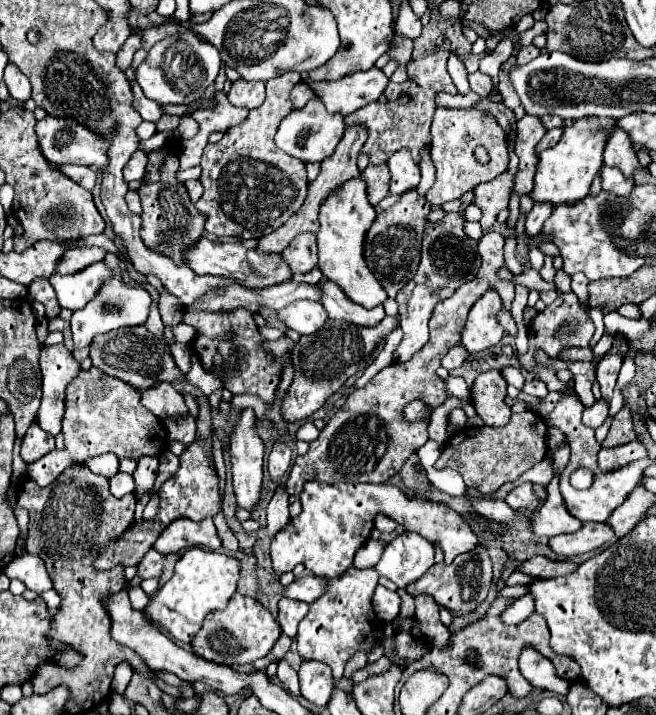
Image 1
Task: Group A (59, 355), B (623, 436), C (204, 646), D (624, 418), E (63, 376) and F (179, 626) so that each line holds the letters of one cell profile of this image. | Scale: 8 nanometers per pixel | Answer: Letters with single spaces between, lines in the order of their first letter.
A E
B D
C
F

